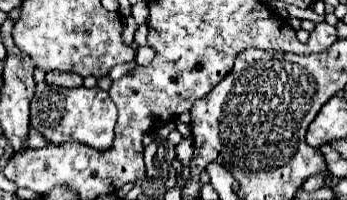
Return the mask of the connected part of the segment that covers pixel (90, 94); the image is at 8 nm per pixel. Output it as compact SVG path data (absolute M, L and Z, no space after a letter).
M39 82L35 88L35 96L31 102L31 128L37 128L39 134L45 136L47 144L67 144L79 142L87 144L95 150L109 150L113 144L113 128L117 122L117 108L109 94L95 88L59 88L47 82Z

